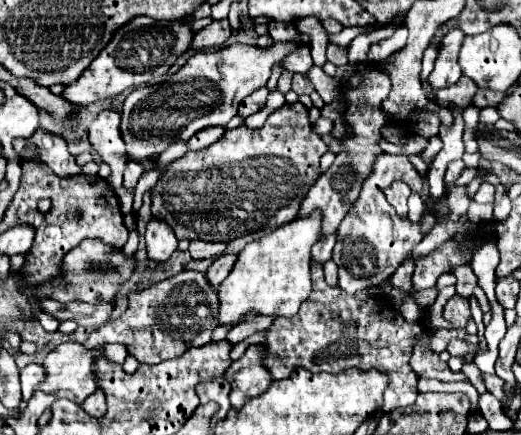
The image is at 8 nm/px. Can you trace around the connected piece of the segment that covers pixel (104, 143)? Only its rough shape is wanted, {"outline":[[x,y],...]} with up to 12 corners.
{"outline":[[103,110],[89,126],[89,142],[109,164],[107,182],[121,188],[125,144],[121,116]]}

